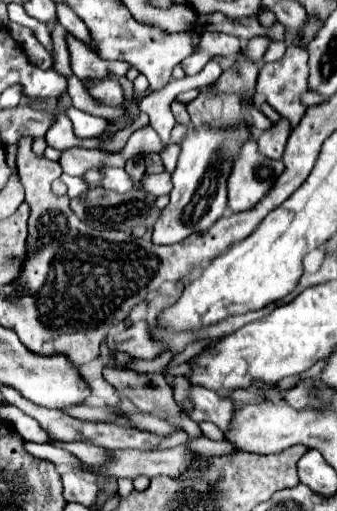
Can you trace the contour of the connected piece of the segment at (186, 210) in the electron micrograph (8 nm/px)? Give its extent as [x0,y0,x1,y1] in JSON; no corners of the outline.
[153,124,251,244]

